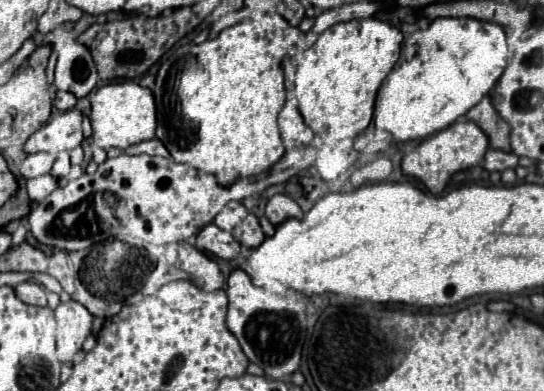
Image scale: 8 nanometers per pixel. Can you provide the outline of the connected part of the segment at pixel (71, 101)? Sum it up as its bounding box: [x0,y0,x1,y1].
[54,92,76,110]

